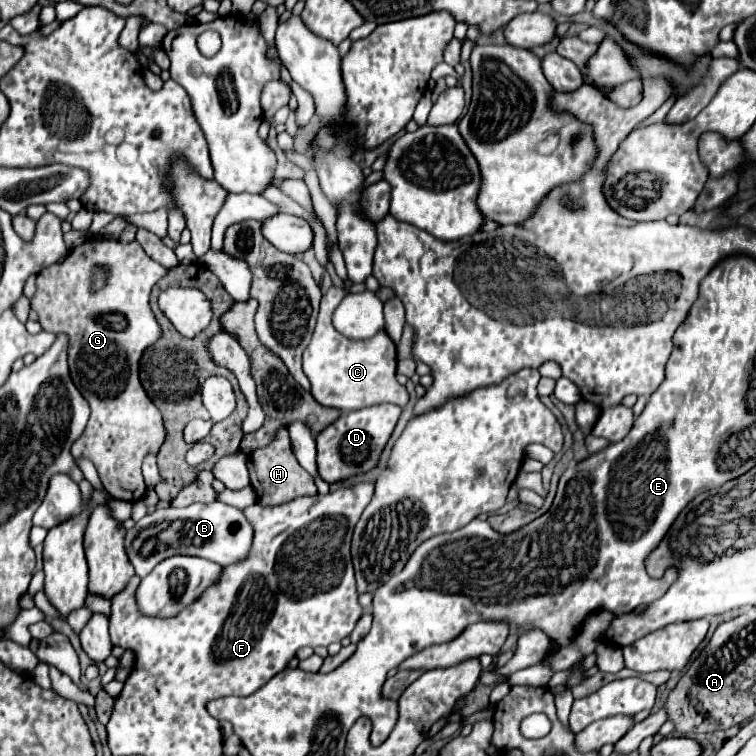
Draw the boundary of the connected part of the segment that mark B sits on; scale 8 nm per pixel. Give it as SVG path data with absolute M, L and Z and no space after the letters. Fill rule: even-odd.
M213 501L213 503L195 503L183 509L167 507L155 509L135 523L133 529L125 531L125 551L131 565L135 567L137 577L145 577L157 563L173 555L195 555L219 565L231 565L247 557L251 549L253 529L247 523L241 509ZM139 535L143 535L139 539Z

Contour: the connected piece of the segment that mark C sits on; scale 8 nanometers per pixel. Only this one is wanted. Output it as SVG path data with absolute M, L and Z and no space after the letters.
M331 287L323 295L313 339L303 353L303 371L311 383L311 395L323 407L333 407L343 413L379 403L393 403L399 407L407 405L409 401L407 389L399 385L395 379L397 373L395 343L385 331L363 341L351 341L343 337L331 323L331 315L337 307L337 295L345 295L345 291Z

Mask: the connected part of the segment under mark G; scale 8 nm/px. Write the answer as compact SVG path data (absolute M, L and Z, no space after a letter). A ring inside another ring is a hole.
M87 237L85 243L73 247L73 251L65 257L65 261L55 263L43 269L37 275L37 293L31 301L31 309L39 315L39 323L43 331L49 333L65 333L69 337L69 373L79 389L79 393L91 405L91 417L83 431L83 435L73 443L73 457L87 457L99 471L99 479L107 493L115 499L137 501L145 493L145 481L141 475L141 463L147 453L157 453L165 439L165 427L159 409L147 397L139 381L139 359L141 353L161 337L159 323L153 317L149 307L149 293L153 285L167 273L167 267L159 265L141 249L137 241L121 243L111 239L95 239ZM95 267L105 267L107 277L105 285L99 291L93 291L93 271Z

